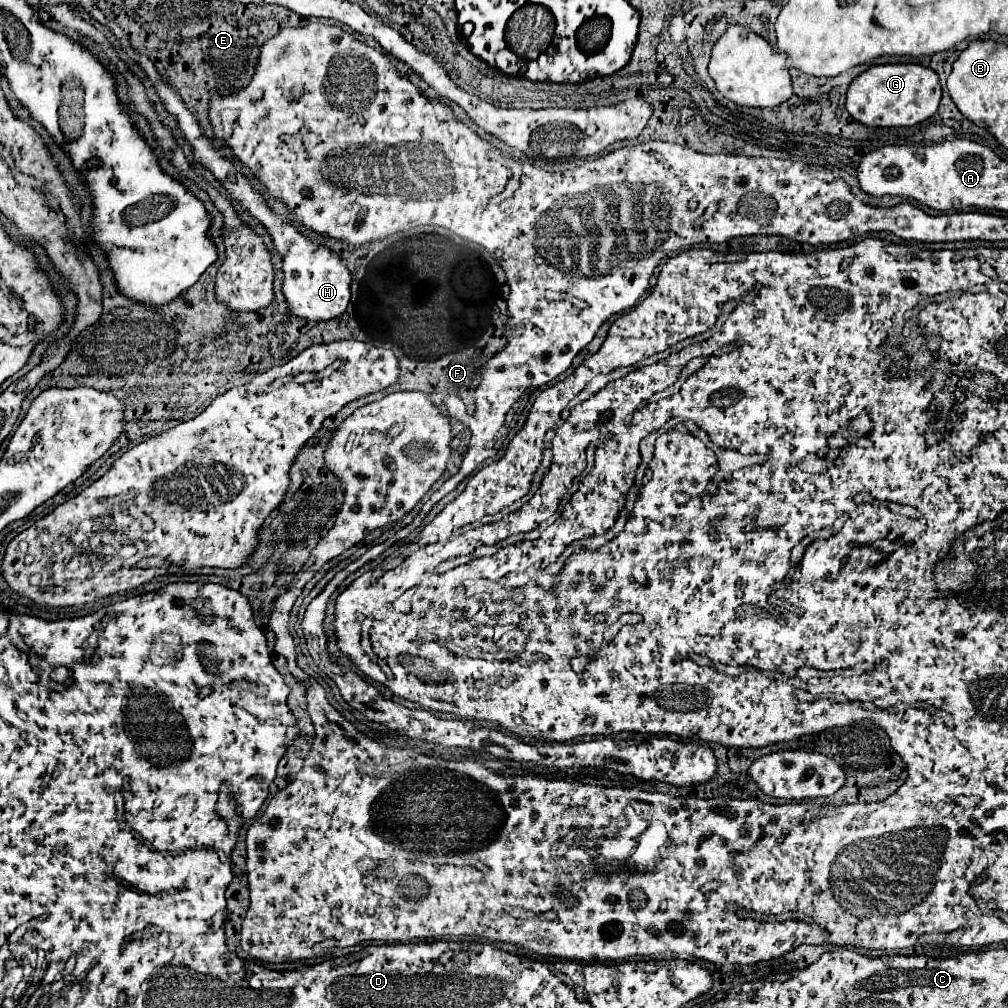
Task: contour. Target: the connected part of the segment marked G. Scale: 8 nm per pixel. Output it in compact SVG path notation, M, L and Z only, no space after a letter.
M881 64L871 66L851 82L845 108L853 120L865 126L915 126L937 112L939 100L941 84L931 68L921 64Z

